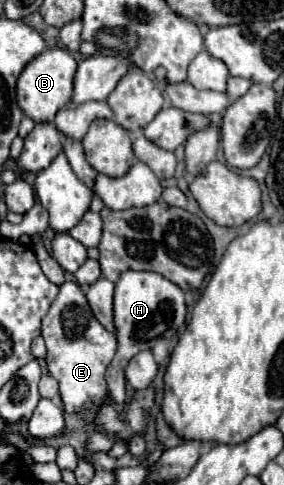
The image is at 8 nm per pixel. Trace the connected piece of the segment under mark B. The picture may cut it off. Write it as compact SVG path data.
M51 48L33 58L17 80L17 102L25 116L35 122L53 122L55 114L71 102L71 86L75 82L77 60L63 48Z

